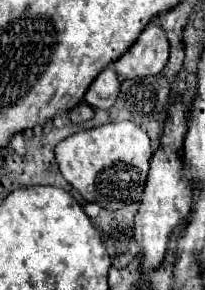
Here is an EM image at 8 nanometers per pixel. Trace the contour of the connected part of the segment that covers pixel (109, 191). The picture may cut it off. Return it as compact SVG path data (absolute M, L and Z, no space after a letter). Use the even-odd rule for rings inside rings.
M109 122L109 124L97 126L97 128L89 128L89 130L71 134L69 138L65 138L63 142L57 144L55 156L57 156L57 164L59 164L63 178L87 202L97 202L101 208L107 208L107 210L119 210L119 208L125 208L127 204L139 202L143 196L143 186L147 180L149 160L151 160L151 146L149 146L147 132L143 132L133 122Z

